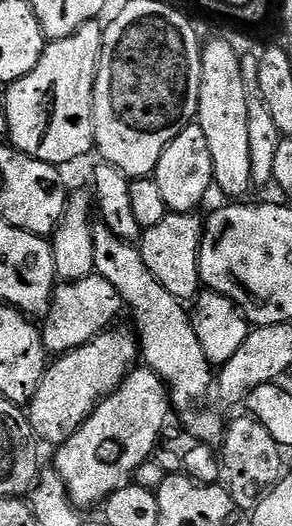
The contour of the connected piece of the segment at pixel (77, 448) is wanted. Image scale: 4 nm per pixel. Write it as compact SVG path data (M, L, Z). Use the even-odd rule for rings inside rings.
M149 368L131 369L126 378L111 394L84 420L80 429L69 438L63 446L57 447L52 463L53 469L57 471L60 480L63 481L66 494L70 501L79 508L94 506L105 503L112 492L127 485L135 477L137 469L145 462L151 461L154 445L166 426L166 417L172 414L170 396L165 382Z

